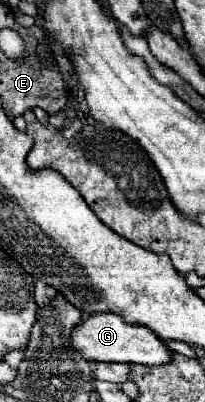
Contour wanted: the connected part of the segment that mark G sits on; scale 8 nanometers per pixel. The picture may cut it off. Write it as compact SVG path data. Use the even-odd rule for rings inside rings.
M94 314L74 328L74 348L90 362L128 362L144 366L162 366L172 360L172 350L150 328L126 324L118 314Z

